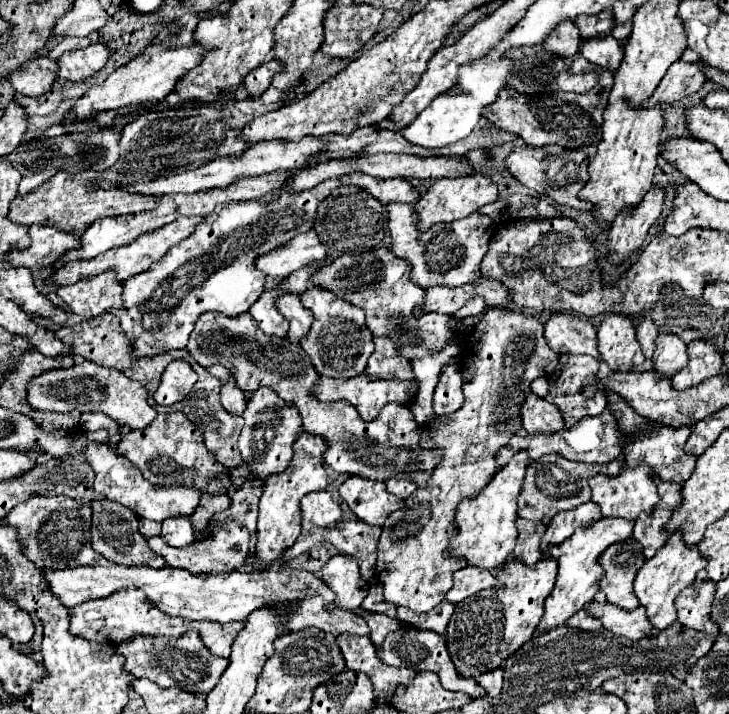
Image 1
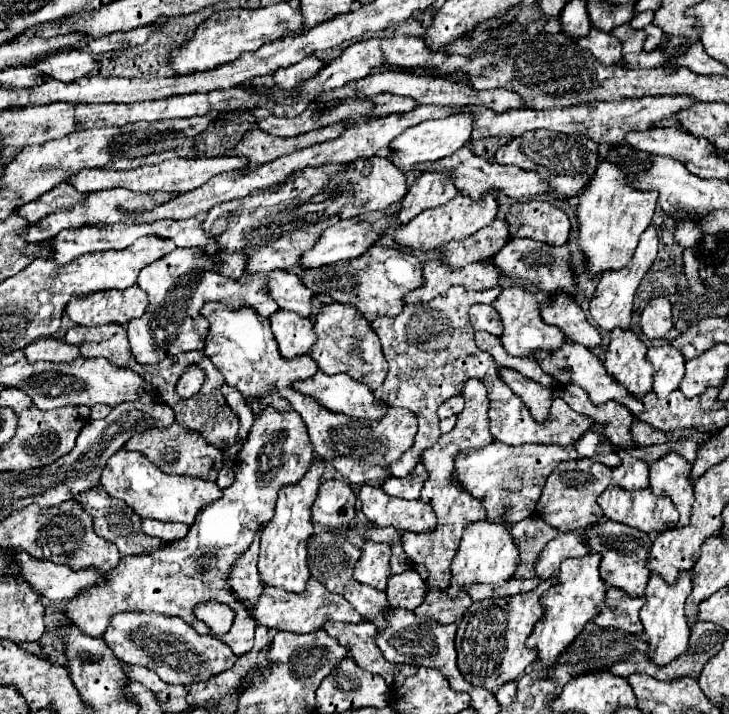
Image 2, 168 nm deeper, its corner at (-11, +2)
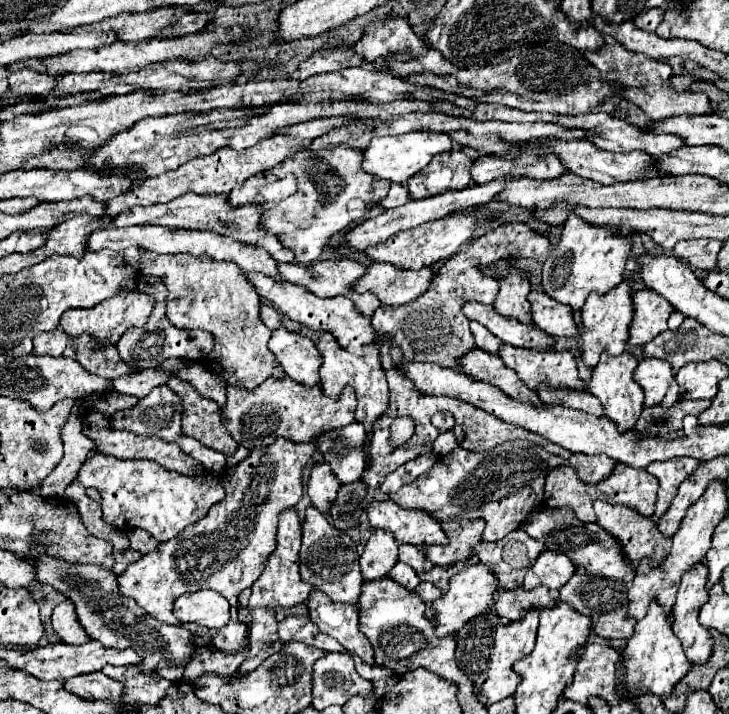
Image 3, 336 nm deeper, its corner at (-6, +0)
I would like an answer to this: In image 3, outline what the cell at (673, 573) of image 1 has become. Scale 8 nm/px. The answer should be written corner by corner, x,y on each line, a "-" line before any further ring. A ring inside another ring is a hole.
652,600
646,616
636,622
634,636
624,648
626,678
622,686
626,688
630,698
634,698
640,690
650,690
658,696
668,696
674,690
674,684
686,676
690,666
692,664
686,660
686,654
682,652
682,646
678,644
678,638
672,632
672,614
666,614
658,600

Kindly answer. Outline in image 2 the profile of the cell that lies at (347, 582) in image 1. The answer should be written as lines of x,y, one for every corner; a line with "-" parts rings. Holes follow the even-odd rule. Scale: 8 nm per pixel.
365,542
361,550
361,558
355,566
355,580
385,592
387,580
391,576
391,546
385,542

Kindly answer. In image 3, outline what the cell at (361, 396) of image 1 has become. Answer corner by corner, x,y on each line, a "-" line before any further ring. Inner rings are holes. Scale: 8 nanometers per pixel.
268,378
254,392
228,386
224,418
228,420
226,430
232,434
232,438
246,448
254,448
272,444
278,436
284,436
294,442
312,442
320,432
354,422
354,410
356,394
352,386
346,386
340,396
332,400
322,392
320,386
304,386
290,378

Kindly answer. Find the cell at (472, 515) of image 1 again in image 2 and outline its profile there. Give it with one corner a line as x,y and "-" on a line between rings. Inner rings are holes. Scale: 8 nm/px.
487,520
469,524
463,532
459,552
451,564
453,576
451,576
451,586
447,594
451,598
457,598
459,592
465,592
471,584
479,584
479,582
497,588
513,576
517,564
519,564
519,550
511,540
507,524
491,524

